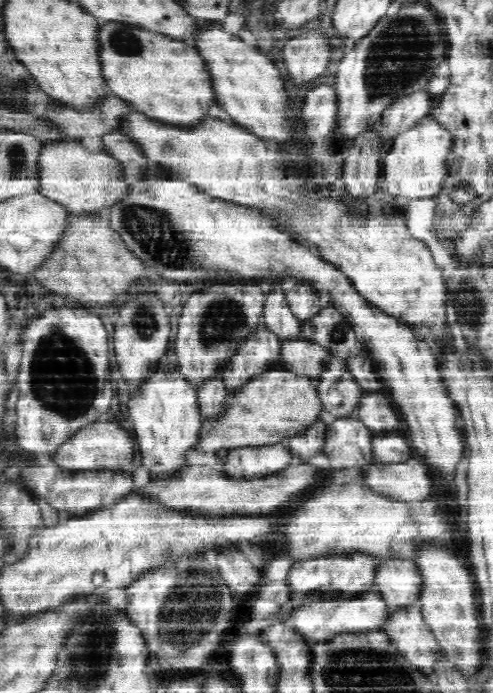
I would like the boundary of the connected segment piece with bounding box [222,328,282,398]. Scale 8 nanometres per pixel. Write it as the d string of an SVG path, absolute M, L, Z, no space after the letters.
M258 330L254 338L248 338L244 346L240 346L238 356L234 356L234 362L230 362L230 370L224 376L226 388L230 390L230 398L237 396L236 390L244 389L252 378L276 368L282 356L282 342L270 334L268 330Z

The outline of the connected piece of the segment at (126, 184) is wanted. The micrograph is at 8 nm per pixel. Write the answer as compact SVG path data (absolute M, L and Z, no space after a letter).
M46 141L38 160L40 194L61 202L77 216L88 216L104 209L112 209L129 196L132 183L125 178L121 159L108 150L88 152L79 141Z

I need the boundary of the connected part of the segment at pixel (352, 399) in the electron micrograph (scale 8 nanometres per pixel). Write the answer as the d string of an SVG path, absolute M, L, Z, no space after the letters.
M334 358L330 362L330 370L322 374L322 402L326 402L328 420L338 417L352 417L358 412L360 402L366 394L366 390L352 378L348 370L342 366L342 358Z

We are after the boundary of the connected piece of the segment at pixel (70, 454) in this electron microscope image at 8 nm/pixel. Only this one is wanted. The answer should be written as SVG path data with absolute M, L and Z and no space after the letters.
M90 422L86 428L81 428L70 438L67 438L52 454L53 462L59 468L68 470L122 468L133 460L134 438L116 422Z

